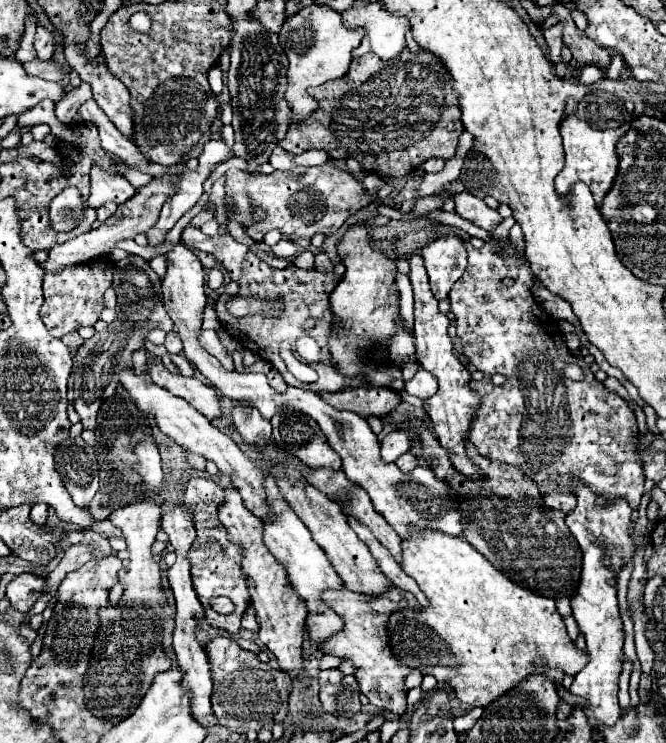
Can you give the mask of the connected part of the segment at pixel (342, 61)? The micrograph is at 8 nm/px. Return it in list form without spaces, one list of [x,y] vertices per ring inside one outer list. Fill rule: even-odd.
[[[309,5],[283,23],[279,31],[279,43],[283,45],[289,57],[287,91],[285,91],[285,101],[291,107],[289,123],[305,121],[315,109],[319,109],[319,103],[307,95],[307,89],[343,77],[351,63],[351,51],[359,47],[363,35],[365,33],[361,29],[349,31],[341,23],[341,13],[323,5]]]

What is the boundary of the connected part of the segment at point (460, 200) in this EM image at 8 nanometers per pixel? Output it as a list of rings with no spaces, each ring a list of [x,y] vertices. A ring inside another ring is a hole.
[[[467,191],[457,193],[453,199],[455,199],[457,215],[461,215],[463,219],[469,219],[471,223],[475,223],[487,231],[493,231],[503,221],[503,217],[497,213],[497,209],[487,207],[483,199],[479,199]]]

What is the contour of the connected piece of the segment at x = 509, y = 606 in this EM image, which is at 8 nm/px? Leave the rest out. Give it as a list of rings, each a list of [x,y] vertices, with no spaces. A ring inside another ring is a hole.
[[[419,531],[419,533],[415,533],[411,539],[407,539],[407,541],[403,541],[403,557],[405,557],[405,561],[403,561],[403,571],[405,573],[411,573],[411,577],[419,583],[419,587],[421,587],[421,591],[427,595],[427,599],[429,599],[429,603],[431,603],[431,607],[427,607],[425,611],[413,611],[413,609],[405,609],[403,613],[393,613],[391,617],[389,617],[389,631],[391,633],[395,633],[395,641],[393,641],[393,645],[399,649],[399,653],[397,653],[397,657],[403,661],[403,663],[407,663],[411,669],[419,669],[421,673],[431,673],[431,675],[435,675],[437,677],[437,681],[445,681],[445,683],[449,683],[451,687],[453,687],[453,691],[457,691],[457,697],[459,697],[459,701],[463,701],[463,703],[467,703],[467,705],[473,705],[473,707],[487,707],[489,703],[493,703],[495,701],[495,697],[499,699],[503,693],[507,693],[509,689],[513,689],[513,687],[517,687],[519,685],[519,681],[523,681],[525,677],[529,677],[531,673],[535,673],[535,659],[537,657],[543,657],[545,661],[547,661],[547,667],[555,667],[555,669],[561,669],[565,675],[569,675],[569,677],[575,677],[585,665],[587,665],[587,661],[589,661],[589,655],[585,653],[585,651],[581,651],[581,649],[577,649],[575,647],[575,643],[571,641],[571,637],[567,635],[567,629],[565,629],[565,623],[563,623],[563,619],[561,619],[561,615],[559,615],[559,611],[557,611],[557,607],[555,607],[555,601],[551,599],[551,597],[541,597],[541,595],[537,595],[537,593],[533,593],[533,591],[529,591],[529,589],[523,589],[523,587],[519,587],[517,583],[513,583],[509,577],[505,577],[499,569],[495,569],[473,545],[469,545],[467,541],[463,541],[463,539],[457,539],[457,537],[447,537],[445,533],[439,533],[439,531]]]

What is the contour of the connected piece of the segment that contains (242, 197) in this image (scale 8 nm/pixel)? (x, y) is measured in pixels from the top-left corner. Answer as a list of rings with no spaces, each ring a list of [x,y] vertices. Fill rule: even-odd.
[[[333,161],[321,167],[297,167],[295,171],[275,171],[273,175],[249,175],[241,169],[231,169],[231,173],[227,173],[225,189],[227,201],[235,199],[237,205],[237,211],[233,213],[227,203],[229,219],[237,219],[239,223],[243,223],[249,237],[261,243],[267,231],[279,229],[289,241],[303,249],[311,245],[315,233],[323,233],[325,237],[333,235],[349,219],[349,215],[373,203],[373,197],[369,197],[363,183],[349,173],[339,171],[333,165]],[[253,203],[263,207],[267,213],[265,219],[259,223],[255,223],[251,217]]]

